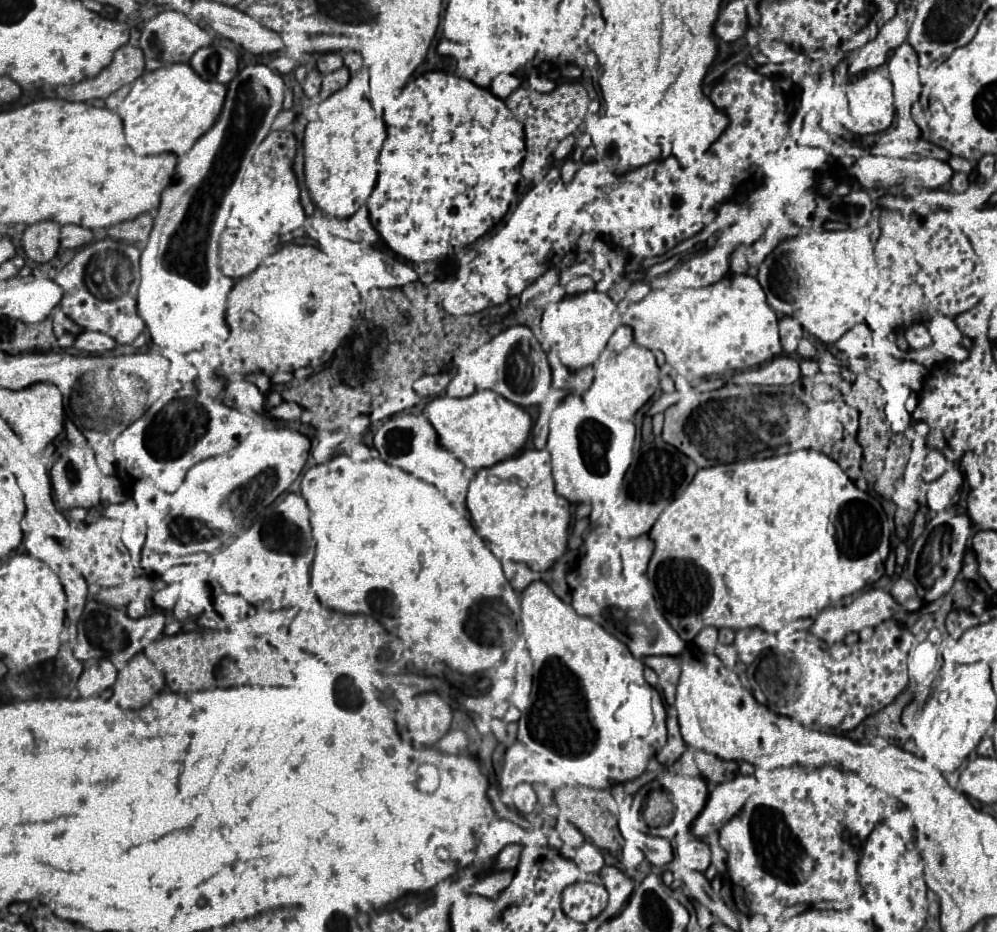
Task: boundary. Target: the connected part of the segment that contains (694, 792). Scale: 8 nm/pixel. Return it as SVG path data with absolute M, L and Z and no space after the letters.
M670 773L662 777L662 787L674 803L674 817L670 825L654 829L656 835L674 839L678 831L690 831L692 823L698 819L708 801L708 783L700 777L688 777L680 773Z

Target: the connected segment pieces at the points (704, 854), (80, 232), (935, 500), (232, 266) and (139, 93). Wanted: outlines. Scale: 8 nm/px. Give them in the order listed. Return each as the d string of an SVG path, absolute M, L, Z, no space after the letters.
M694 837L686 843L678 843L676 845L676 863L680 867L704 873L712 863L712 853L710 853L708 843L698 837Z
M62 225L60 227L60 247L64 249L78 249L94 241L94 231L84 229L80 225Z
M948 467L944 475L940 475L936 481L930 483L928 507L932 511L950 509L950 505L956 505L960 501L962 487L964 487L962 471L958 467Z
M248 227L226 229L220 237L220 267L228 277L240 279L262 263L264 251L264 241Z
M174 63L156 71L146 71L134 81L130 95L118 107L118 115L124 121L126 141L136 155L158 155L166 151L182 155L214 125L222 111L224 97L226 85L198 77L188 63Z

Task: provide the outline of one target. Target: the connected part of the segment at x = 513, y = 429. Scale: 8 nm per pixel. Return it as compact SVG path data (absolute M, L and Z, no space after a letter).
M476 391L464 399L454 399L448 395L436 397L426 407L426 415L436 427L442 445L466 467L476 471L518 455L526 447L532 431L532 417L528 411L512 401L506 401L494 391Z

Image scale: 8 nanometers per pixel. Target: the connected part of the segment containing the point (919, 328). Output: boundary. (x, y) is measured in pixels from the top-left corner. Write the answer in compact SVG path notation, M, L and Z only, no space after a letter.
M920 322L912 324L904 331L903 335L904 339L908 341L910 349L924 349L924 347L930 347L934 343L930 333Z

